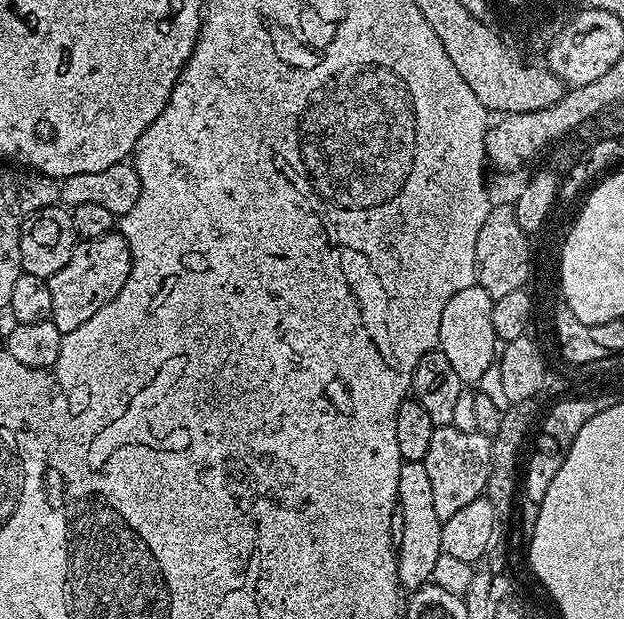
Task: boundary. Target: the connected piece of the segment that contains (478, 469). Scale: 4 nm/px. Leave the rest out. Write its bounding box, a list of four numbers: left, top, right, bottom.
[423,426,492,521]

